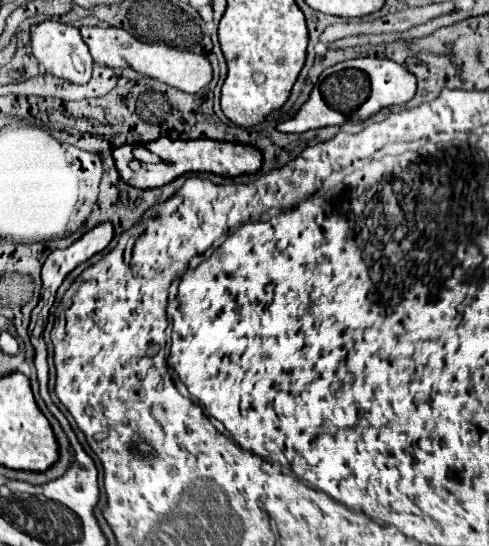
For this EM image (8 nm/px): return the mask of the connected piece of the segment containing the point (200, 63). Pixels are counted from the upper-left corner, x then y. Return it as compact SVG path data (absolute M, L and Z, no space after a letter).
M80 27L82 39L90 49L90 55L96 63L106 67L132 67L146 77L158 79L170 87L176 87L186 93L198 93L212 81L212 65L206 55L198 55L192 51L182 51L166 45L142 43L132 37L128 31L118 27Z

